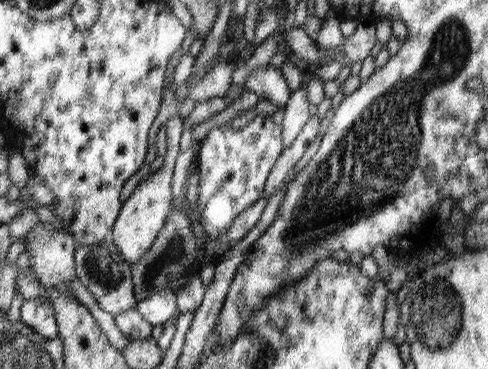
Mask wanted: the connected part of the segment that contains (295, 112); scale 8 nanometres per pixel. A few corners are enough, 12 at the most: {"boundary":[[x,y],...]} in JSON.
{"boundary":[[305,90],[291,93],[281,122],[286,149],[309,119]]}

